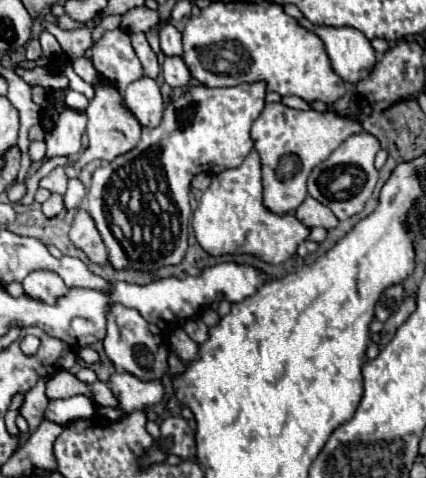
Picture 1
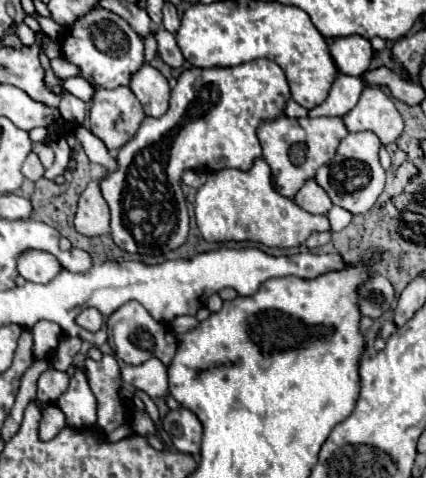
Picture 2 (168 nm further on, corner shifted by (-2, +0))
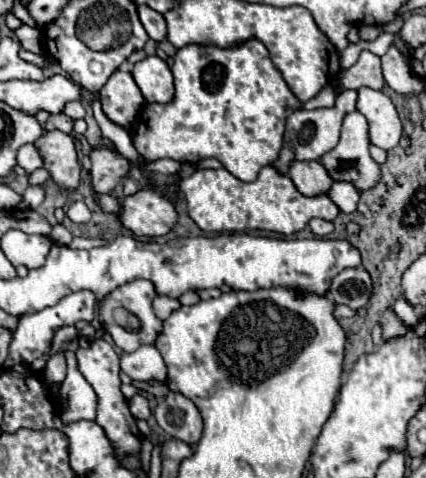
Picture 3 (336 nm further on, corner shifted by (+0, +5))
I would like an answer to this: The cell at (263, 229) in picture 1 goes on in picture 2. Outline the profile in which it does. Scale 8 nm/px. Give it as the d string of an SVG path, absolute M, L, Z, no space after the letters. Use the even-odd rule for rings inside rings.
M258 157L248 171L222 169L210 173L196 193L196 223L206 241L256 241L266 247L298 247L312 233L328 231L330 223L324 215L302 211L292 199L282 197L270 181L268 163Z

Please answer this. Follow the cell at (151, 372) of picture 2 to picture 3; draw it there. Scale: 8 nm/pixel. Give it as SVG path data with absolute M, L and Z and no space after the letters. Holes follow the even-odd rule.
M142 346L130 354L122 354L120 368L136 382L166 382L166 364L156 346Z

